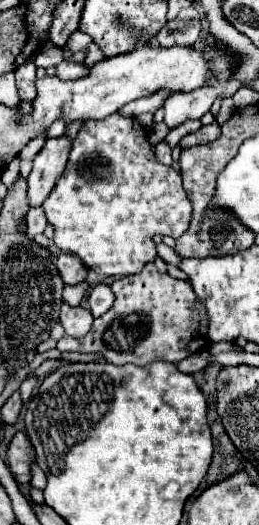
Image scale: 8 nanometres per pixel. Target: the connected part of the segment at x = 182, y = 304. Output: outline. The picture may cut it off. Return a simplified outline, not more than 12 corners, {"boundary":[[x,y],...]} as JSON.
{"boundary":[[146,265],[60,351],[178,363],[210,345],[188,281]]}

